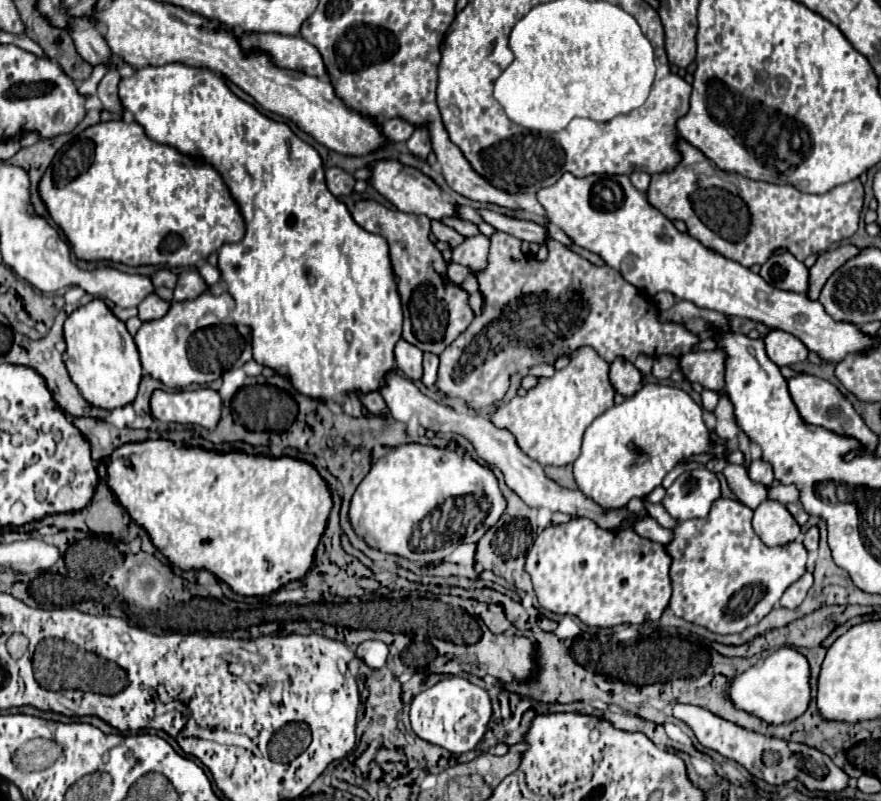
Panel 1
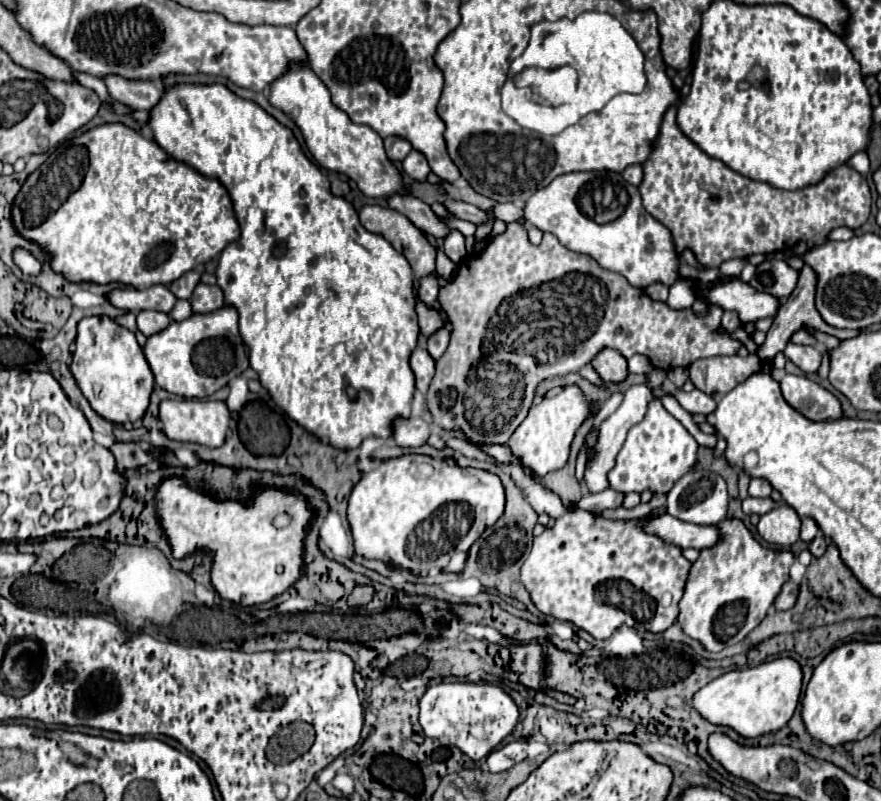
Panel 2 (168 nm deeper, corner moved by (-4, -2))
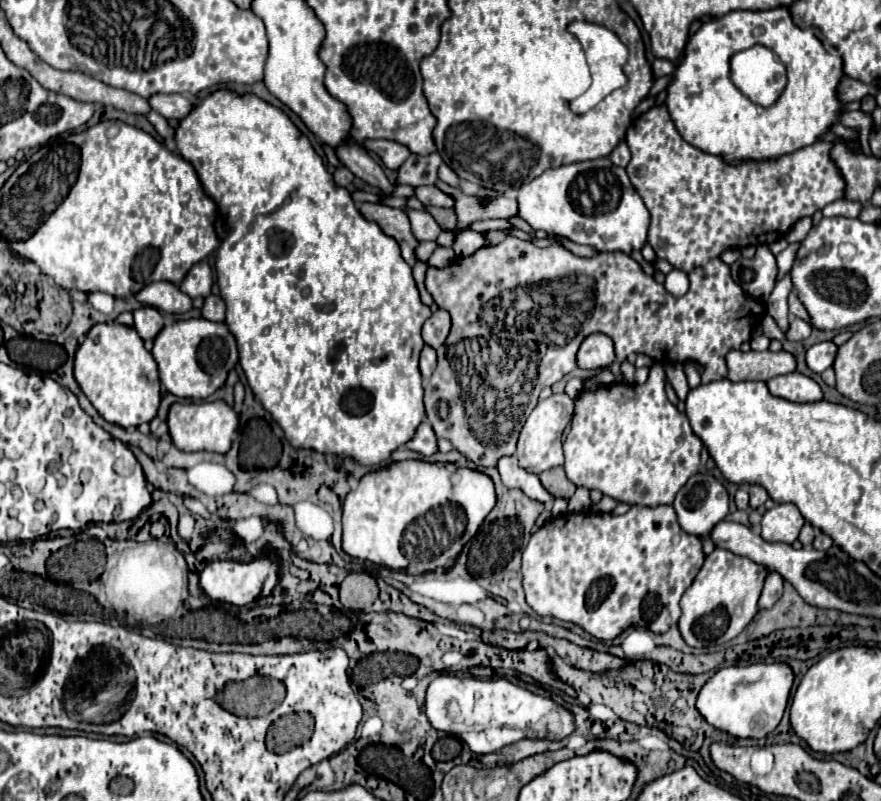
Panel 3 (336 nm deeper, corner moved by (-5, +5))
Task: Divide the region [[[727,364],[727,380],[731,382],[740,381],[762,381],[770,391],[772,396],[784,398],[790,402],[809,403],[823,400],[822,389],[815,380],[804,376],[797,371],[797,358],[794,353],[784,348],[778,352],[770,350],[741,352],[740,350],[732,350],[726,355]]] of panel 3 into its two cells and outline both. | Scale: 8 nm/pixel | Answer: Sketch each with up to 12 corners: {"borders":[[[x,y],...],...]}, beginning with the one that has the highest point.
{"borders":[[[784,348],[726,355],[727,380],[768,382],[797,371]],[[799,371],[765,384],[772,396],[790,402],[823,400],[818,383]]]}

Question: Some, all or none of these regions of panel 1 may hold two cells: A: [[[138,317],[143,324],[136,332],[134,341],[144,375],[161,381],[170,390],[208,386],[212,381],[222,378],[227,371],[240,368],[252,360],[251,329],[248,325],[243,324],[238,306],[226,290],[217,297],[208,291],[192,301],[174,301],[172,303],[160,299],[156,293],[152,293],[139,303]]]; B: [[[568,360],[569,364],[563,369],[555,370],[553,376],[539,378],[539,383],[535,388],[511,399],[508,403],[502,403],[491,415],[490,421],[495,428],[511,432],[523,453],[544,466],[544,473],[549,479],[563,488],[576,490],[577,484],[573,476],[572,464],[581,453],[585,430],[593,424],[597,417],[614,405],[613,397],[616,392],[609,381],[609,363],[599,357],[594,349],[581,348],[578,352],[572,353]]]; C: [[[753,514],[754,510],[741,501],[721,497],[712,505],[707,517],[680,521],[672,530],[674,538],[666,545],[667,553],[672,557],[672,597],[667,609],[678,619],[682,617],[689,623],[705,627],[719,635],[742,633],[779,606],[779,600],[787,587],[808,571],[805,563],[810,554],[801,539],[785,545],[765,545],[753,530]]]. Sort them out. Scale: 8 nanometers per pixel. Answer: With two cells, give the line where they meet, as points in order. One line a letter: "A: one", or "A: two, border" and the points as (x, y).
A: two, border (170, 303), (168, 311), (163, 316), (147, 320), (143, 323)
B: two, border (571, 464), (557, 465), (544, 466)
C: one

